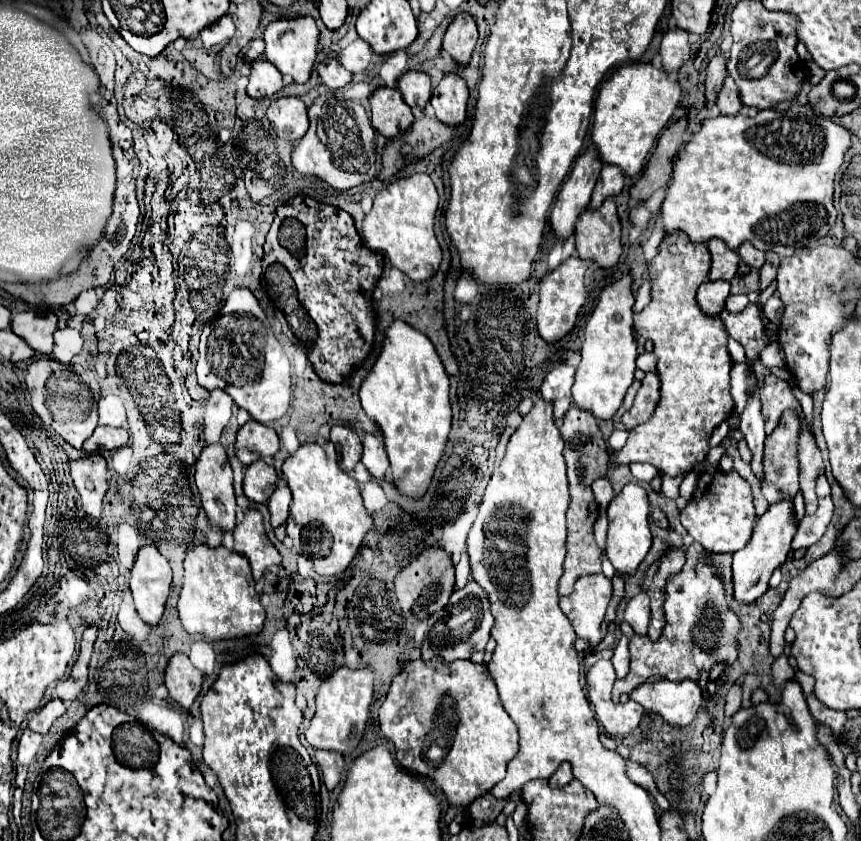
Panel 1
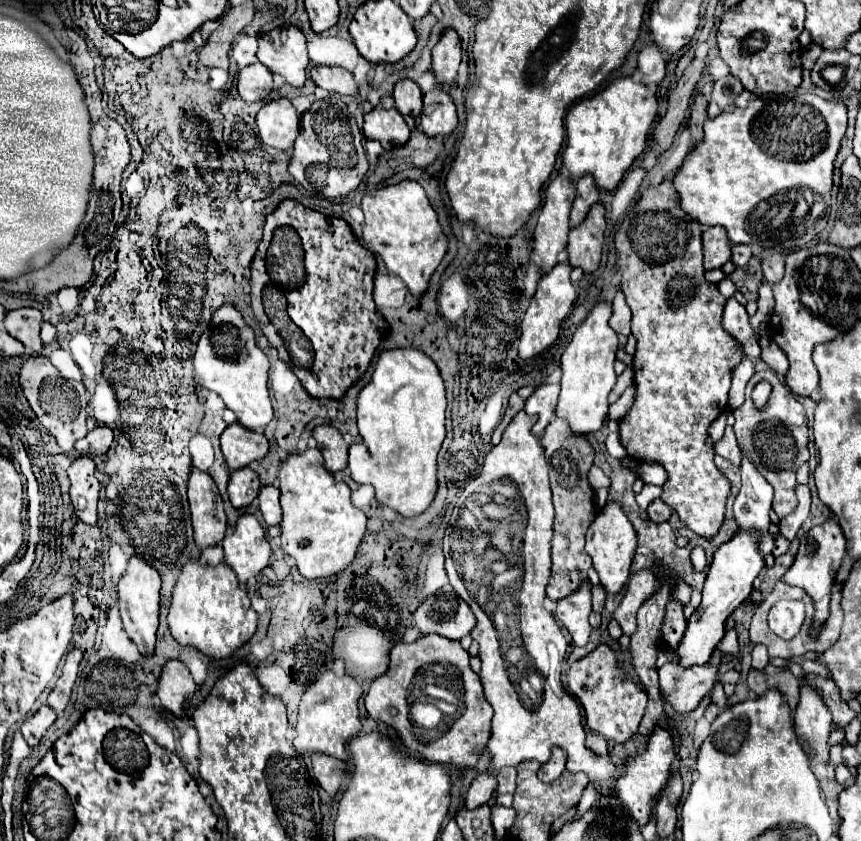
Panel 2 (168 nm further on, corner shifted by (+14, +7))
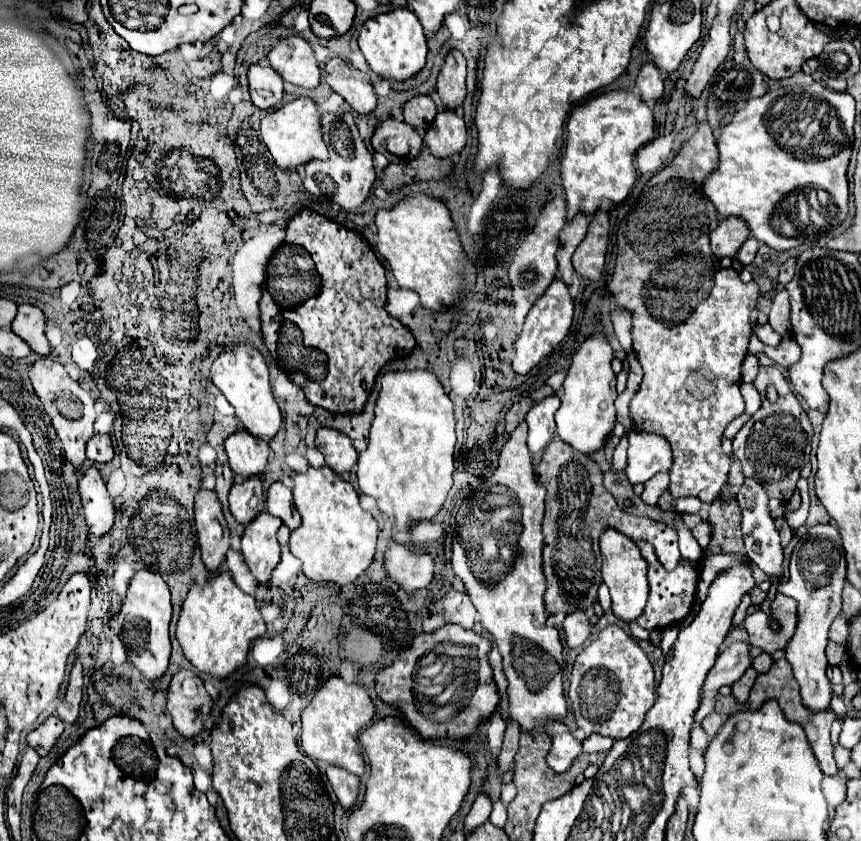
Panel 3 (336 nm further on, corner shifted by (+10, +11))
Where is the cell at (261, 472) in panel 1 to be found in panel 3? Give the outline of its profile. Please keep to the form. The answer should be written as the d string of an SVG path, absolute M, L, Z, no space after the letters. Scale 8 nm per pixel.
M245 479L233 485L233 491L229 493L229 505L237 523L247 525L249 521L253 521L253 517L259 515L265 507L261 479Z

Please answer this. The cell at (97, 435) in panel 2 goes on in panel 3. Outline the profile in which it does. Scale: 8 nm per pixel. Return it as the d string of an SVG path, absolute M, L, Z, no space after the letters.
M93 435L87 443L87 459L93 463L109 463L113 459L113 445L109 435Z

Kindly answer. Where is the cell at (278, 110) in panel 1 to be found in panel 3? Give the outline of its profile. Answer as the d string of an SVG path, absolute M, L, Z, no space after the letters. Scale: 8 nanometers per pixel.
M297 97L283 107L271 111L261 119L261 139L281 171L297 171L313 159L327 159L327 145L323 143L321 113L309 97Z

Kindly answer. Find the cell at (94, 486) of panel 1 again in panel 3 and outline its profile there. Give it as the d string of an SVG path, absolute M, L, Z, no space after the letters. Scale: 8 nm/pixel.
M89 467L87 473L81 477L79 493L81 493L85 521L87 521L89 531L95 537L107 535L115 521L115 505L107 493L101 473L95 467Z

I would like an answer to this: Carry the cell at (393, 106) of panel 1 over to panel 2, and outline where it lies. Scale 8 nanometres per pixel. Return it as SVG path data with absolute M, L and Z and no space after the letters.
M377 105L363 117L363 133L367 139L377 139L385 149L389 149L407 143L411 131L395 107L385 109Z

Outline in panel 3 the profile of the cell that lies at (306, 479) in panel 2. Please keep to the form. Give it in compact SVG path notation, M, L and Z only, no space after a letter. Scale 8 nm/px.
M329 467L295 475L295 507L303 523L291 533L291 553L303 561L303 573L315 583L353 583L371 563L377 545L377 521L359 505L359 495L349 481L337 477Z

